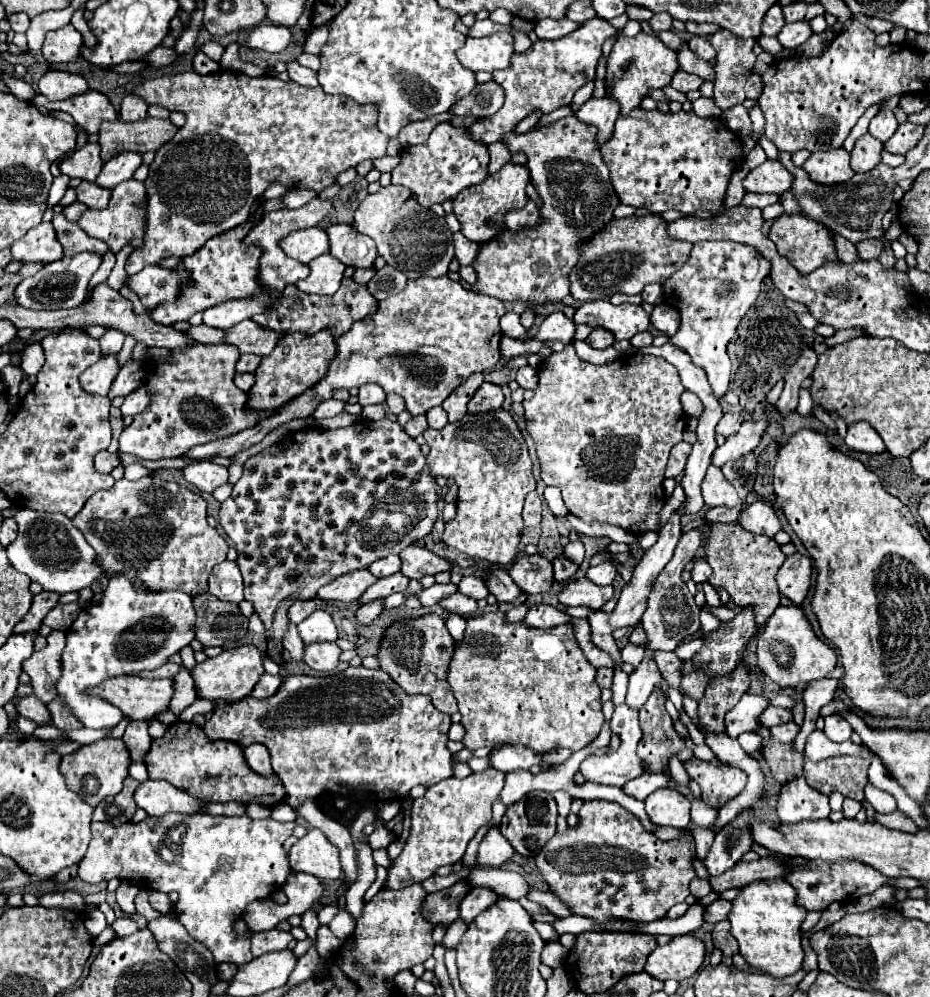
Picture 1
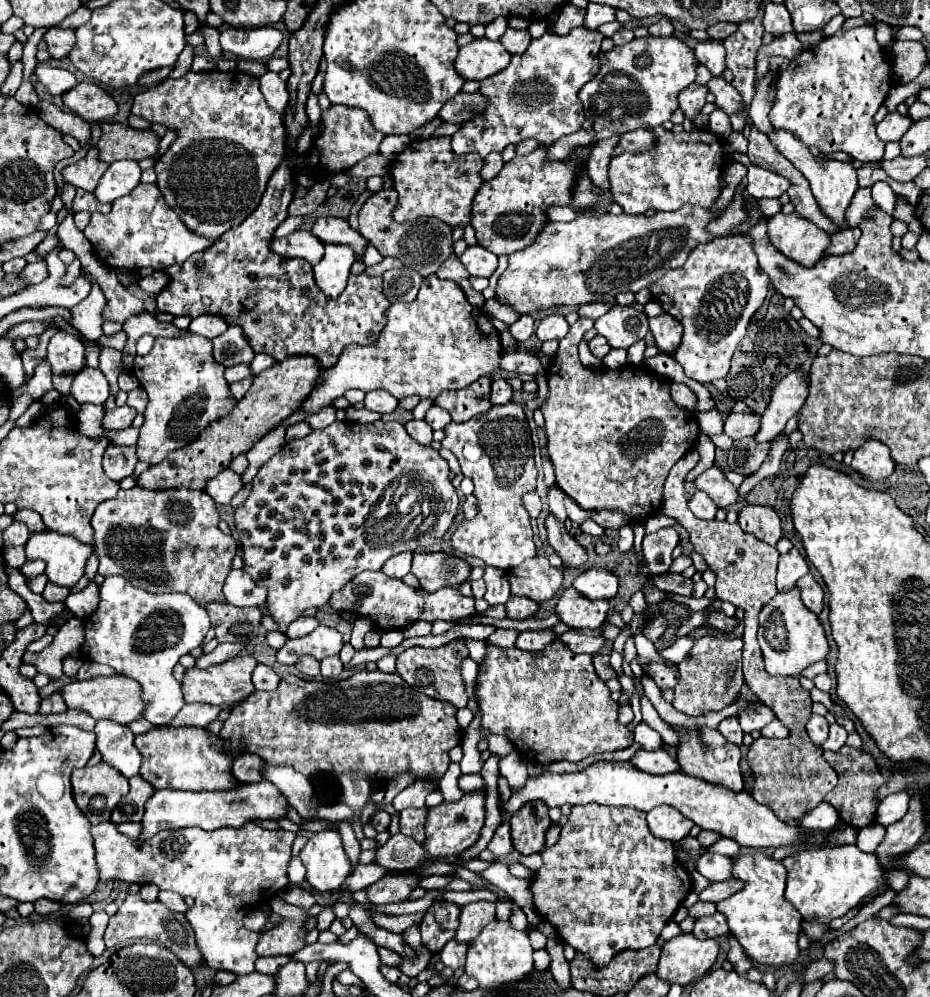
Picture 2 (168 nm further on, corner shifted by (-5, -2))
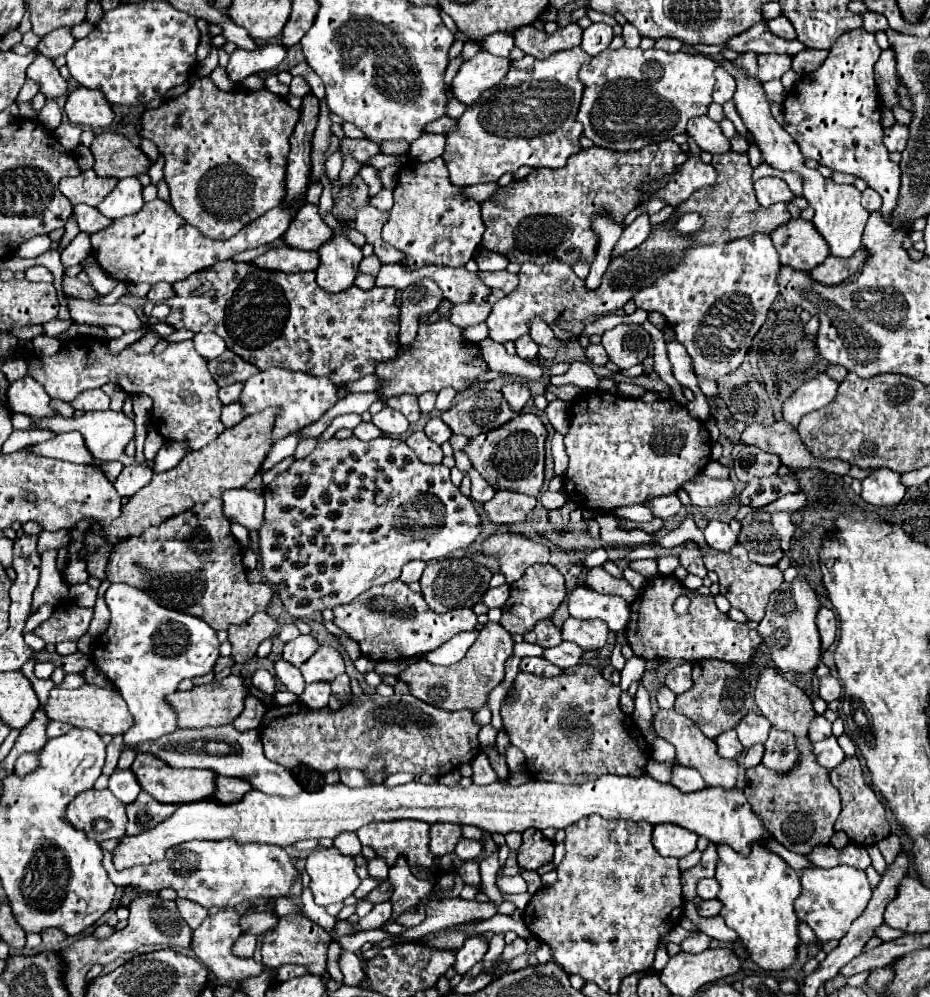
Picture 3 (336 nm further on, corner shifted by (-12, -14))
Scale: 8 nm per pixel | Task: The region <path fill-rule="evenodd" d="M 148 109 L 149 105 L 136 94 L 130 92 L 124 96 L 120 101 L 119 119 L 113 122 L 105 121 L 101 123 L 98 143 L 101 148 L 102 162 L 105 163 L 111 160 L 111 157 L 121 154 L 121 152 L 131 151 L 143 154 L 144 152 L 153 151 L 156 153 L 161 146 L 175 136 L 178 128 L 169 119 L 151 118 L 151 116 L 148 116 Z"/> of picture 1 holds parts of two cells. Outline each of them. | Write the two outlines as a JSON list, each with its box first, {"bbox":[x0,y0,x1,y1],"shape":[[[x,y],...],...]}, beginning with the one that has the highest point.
[{"bbox":[119,92,149,122],"shape":[[[131,92],[120,101],[119,118],[125,122],[133,122],[145,119],[148,116],[149,105],[142,98]]]},{"bbox":[99,118,178,162],"shape":[[[151,118],[138,119],[133,122],[118,120],[105,121],[99,129],[99,141],[102,162],[121,152],[154,153],[175,136],[178,128],[169,119]]]}]

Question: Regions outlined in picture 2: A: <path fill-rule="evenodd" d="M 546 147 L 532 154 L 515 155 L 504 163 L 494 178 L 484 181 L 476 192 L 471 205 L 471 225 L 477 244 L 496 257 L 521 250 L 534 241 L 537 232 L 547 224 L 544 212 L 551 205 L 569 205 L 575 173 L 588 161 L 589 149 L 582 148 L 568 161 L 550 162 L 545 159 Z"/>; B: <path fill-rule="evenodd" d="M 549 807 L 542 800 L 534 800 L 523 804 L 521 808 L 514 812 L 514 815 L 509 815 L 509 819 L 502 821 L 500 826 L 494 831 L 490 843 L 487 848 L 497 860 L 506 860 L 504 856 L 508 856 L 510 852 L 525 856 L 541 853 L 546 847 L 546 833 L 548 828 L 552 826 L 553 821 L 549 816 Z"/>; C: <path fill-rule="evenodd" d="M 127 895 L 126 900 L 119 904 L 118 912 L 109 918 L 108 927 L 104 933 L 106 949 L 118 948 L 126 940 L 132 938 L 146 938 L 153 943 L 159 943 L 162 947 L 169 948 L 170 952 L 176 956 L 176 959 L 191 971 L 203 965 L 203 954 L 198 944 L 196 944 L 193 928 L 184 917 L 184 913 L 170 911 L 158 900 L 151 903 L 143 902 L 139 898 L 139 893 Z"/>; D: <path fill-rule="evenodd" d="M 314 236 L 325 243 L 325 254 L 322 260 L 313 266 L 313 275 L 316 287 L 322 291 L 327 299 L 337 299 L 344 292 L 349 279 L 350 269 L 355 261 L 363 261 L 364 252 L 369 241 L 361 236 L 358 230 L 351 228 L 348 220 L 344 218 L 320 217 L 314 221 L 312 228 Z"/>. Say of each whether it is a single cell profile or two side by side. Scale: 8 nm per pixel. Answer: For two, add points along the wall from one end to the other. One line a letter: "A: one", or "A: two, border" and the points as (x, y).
A: one
B: two, border (509, 819), (510, 839), (514, 851)
C: one
D: two, border (325, 244), (346, 244), (353, 251), (355, 260)

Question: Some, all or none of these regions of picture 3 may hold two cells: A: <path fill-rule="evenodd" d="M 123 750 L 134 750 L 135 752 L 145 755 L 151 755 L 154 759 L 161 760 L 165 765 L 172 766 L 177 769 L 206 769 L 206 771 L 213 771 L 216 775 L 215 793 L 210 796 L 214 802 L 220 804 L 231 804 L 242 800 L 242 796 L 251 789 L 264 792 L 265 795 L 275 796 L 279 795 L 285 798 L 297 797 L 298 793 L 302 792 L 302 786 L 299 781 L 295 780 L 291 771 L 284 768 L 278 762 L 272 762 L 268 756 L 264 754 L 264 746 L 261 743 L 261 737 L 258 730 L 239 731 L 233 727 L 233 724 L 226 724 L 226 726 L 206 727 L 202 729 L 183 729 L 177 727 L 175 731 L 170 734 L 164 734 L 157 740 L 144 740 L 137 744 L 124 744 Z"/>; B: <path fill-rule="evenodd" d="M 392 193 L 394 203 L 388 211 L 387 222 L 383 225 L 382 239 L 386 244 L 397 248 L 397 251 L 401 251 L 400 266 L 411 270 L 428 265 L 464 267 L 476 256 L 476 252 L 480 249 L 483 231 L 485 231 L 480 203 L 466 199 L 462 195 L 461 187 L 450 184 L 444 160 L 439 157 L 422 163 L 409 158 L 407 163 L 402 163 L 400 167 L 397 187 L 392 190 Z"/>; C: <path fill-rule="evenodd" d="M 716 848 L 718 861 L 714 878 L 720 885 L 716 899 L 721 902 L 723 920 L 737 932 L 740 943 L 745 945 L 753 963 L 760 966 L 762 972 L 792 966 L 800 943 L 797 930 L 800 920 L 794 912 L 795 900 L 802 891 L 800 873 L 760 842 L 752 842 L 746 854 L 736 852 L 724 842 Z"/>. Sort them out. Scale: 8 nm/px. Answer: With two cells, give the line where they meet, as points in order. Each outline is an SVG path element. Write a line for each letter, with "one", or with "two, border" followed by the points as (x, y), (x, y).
A: two, border (216, 775), (242, 778), (252, 788)
B: one
C: one

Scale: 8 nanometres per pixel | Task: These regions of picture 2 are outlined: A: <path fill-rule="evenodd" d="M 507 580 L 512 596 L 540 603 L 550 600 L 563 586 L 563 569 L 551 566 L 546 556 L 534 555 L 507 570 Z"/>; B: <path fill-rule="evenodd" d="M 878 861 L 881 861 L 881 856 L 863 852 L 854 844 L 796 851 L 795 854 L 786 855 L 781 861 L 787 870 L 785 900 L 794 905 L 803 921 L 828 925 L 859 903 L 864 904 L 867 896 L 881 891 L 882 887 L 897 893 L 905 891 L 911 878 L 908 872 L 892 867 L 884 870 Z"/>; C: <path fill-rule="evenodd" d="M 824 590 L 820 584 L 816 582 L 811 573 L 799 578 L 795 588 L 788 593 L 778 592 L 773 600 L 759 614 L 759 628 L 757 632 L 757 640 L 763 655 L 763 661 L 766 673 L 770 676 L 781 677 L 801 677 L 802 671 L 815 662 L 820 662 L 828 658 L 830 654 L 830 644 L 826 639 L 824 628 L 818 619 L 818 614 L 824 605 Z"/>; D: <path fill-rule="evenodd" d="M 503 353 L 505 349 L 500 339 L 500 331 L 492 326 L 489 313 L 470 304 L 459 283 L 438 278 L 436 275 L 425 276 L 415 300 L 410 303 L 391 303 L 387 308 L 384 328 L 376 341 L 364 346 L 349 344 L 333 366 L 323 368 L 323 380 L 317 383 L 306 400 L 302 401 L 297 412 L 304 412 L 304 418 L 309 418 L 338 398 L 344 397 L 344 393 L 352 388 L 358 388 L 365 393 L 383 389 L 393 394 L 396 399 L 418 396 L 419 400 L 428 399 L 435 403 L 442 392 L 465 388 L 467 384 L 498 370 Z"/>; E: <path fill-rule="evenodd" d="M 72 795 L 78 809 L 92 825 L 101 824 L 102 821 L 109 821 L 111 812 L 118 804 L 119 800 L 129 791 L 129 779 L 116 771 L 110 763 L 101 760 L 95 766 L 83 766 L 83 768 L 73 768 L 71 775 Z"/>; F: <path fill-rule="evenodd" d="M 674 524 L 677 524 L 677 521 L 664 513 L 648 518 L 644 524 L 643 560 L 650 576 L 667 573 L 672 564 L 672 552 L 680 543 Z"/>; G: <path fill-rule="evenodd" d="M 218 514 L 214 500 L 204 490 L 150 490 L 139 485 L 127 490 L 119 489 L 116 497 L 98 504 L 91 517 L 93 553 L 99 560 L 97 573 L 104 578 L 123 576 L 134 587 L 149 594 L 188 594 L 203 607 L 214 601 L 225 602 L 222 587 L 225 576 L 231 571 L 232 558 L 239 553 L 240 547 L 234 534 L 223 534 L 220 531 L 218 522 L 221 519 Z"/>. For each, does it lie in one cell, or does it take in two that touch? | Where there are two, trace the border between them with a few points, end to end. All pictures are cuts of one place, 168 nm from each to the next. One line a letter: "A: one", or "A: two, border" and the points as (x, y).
A: one
B: one
C: two, border (795, 586), (801, 601), (817, 615)
D: one
E: one
F: two, border (673, 527), (668, 525), (645, 535)
G: one

